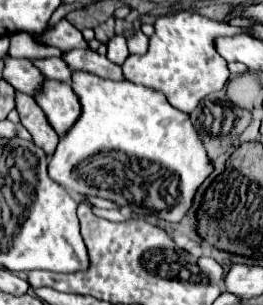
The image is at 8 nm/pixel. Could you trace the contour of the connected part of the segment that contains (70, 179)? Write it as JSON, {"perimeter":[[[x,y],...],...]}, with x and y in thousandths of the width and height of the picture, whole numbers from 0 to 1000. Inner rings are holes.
{"perimeter":[[[285,233],[270,285],[300,311],[316,377],[285,416],[232,449],[217,495],[186,528],[194,587],[232,600],[262,633],[392,646],[452,679],[490,679],[513,705],[582,705],[665,731],[688,725],[719,698],[757,607],[817,554],[719,377],[665,357],[620,311],[605,311],[605,298],[490,266],[422,266],[354,239]]]}

